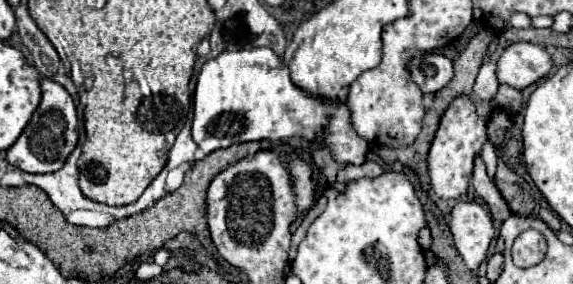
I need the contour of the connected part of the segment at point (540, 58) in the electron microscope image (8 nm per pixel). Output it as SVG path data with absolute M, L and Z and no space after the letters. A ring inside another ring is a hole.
M514 42L502 50L496 62L496 78L512 88L526 88L544 78L552 68L550 54L530 42Z

